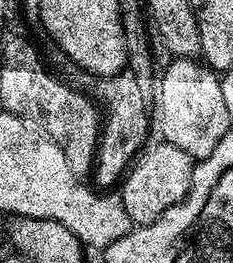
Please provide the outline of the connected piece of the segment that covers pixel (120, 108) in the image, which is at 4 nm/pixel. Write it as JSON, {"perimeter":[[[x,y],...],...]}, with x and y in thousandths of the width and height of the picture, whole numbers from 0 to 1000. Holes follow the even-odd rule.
{"perimeter":[[[283,198],[236,205],[236,243],[223,270],[266,297],[292,327],[318,327],[386,365],[433,407],[433,506],[425,551],[408,578],[399,635],[403,703],[425,715],[476,715],[541,665],[554,635],[592,601],[601,570],[631,551],[631,399],[639,376],[605,365],[605,331],[588,323],[588,289],[571,289],[558,259],[532,259],[464,297],[429,297],[391,281],[309,228],[296,209],[270,221]],[[442,399],[442,403],[438,403]],[[425,703],[425,707],[421,707]]]}

